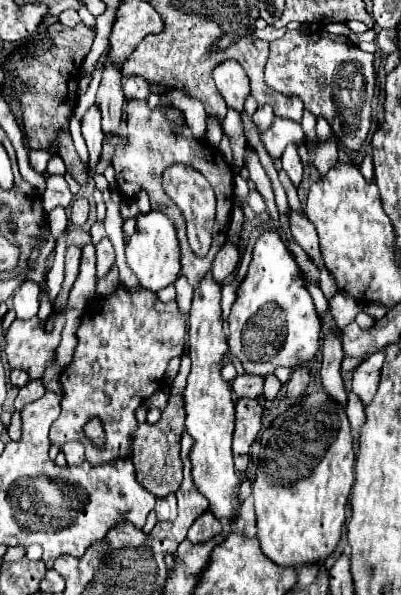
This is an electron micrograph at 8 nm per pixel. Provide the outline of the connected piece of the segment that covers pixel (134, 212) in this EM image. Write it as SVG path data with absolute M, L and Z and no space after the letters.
M129 202L129 216L137 218L137 232L125 244L125 256L129 268L137 274L139 284L153 292L159 292L165 286L175 284L175 280L181 274L181 252L173 222L167 216L163 216L159 210L151 210L149 214L139 214L135 202Z

